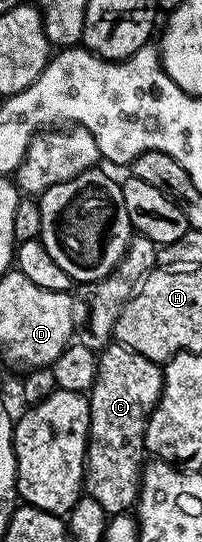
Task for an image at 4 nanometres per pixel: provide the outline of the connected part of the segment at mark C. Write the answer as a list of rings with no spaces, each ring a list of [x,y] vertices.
[[[112,342],[107,348],[102,349],[102,351],[98,353],[96,382],[91,386],[88,395],[90,398],[90,437],[86,440],[85,495],[96,498],[96,502],[100,502],[100,506],[104,506],[104,510],[108,514],[113,514],[115,512],[130,512],[140,500],[140,485],[144,480],[144,472],[142,476],[142,456],[145,457],[147,455],[146,423],[150,421],[150,415],[154,413],[154,407],[158,405],[158,399],[162,397],[162,368],[156,362],[144,358],[144,354],[136,354],[136,350],[132,350],[123,344]]]

